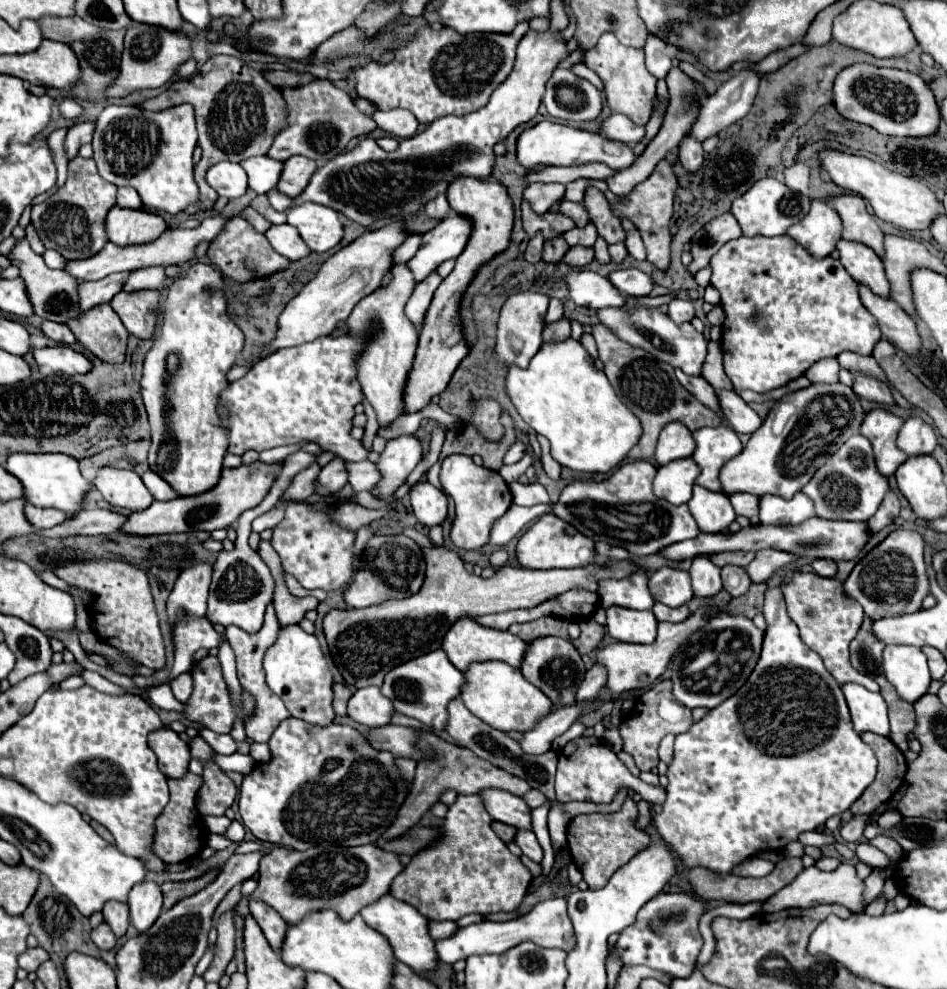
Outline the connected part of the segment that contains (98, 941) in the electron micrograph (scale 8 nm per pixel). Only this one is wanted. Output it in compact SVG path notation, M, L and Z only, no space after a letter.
M102 922L98 928L92 930L92 940L94 940L94 944L96 944L98 948L102 948L102 950L112 950L114 944L116 944L116 936L112 934L110 926L106 926L104 922Z

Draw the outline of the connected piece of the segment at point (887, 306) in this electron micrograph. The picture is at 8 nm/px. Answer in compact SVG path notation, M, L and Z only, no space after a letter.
M858 284L858 290L862 304L878 320L882 334L904 352L916 354L920 350L920 336L916 330L916 322L910 318L910 314L906 314L892 298L882 298L864 284Z

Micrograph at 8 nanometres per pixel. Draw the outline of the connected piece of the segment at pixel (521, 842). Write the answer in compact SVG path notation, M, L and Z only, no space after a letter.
M520 830L514 842L522 848L524 856L528 856L530 860L534 860L534 862L538 862L538 864L542 862L542 846L538 844L538 840L536 840L536 834L534 834L534 832Z

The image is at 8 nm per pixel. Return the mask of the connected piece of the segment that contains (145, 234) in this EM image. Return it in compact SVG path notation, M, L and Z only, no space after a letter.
M112 206L106 218L106 230L108 230L110 242L120 244L120 246L152 242L166 228L168 226L160 214L144 212L144 210Z

